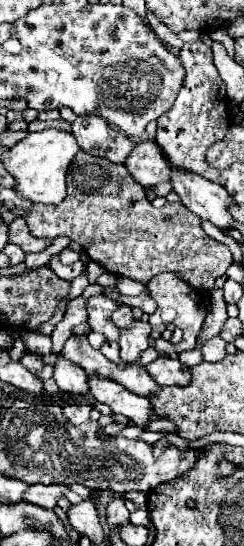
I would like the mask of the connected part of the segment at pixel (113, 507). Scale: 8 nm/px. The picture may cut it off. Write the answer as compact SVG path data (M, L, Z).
M116 496L116 498L108 504L108 508L106 508L106 518L108 518L110 528L116 526L116 524L124 526L124 524L130 522L130 512L128 512L128 508L126 508L124 502L126 502L126 500L124 500L122 496Z

